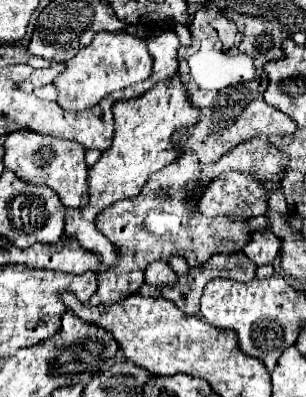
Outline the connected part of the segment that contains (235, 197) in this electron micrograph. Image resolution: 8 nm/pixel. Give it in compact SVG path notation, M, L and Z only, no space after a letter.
M228 172L214 180L204 198L198 202L198 210L204 216L232 216L234 220L244 220L252 216L262 216L268 210L264 200L268 192L244 172Z

